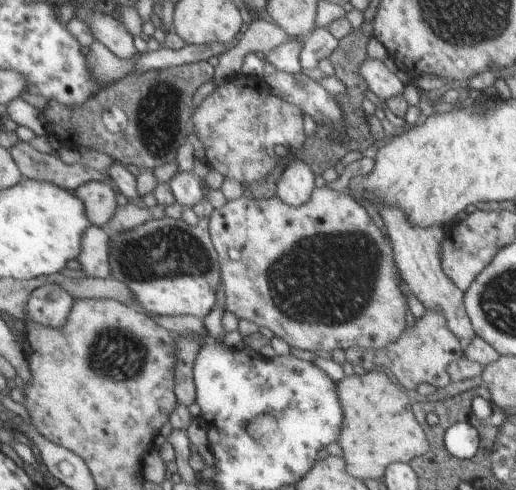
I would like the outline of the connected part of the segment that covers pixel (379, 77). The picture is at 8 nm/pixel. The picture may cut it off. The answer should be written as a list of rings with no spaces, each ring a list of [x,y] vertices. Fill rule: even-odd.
[[[367,58],[361,65],[360,75],[369,85],[368,90],[383,101],[404,93],[403,82],[385,66],[384,62]]]

